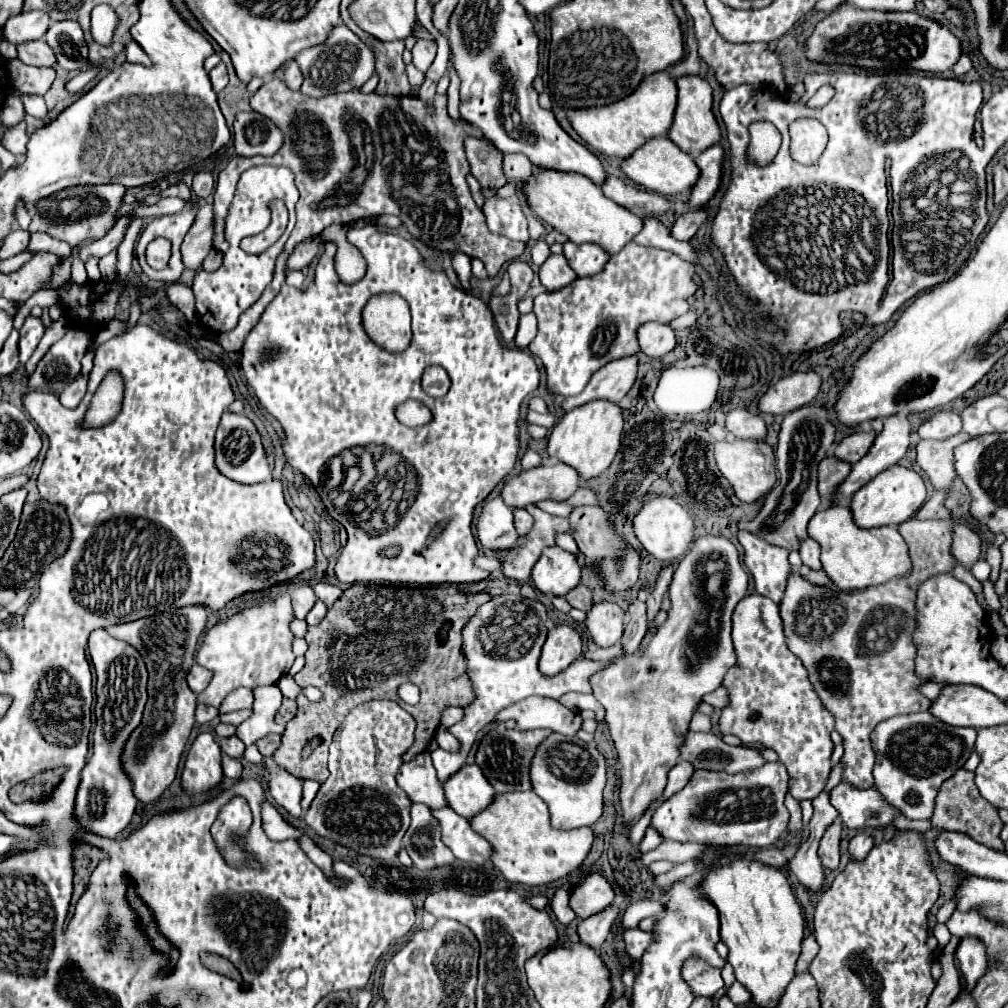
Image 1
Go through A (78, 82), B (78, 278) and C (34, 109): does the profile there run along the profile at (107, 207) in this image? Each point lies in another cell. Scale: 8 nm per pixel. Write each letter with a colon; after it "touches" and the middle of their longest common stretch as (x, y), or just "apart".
A: apart
B: touches (84, 240)
C: apart

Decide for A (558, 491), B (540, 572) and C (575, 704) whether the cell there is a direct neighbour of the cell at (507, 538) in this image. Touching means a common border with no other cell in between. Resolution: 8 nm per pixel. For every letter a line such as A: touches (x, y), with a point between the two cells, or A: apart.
A: touches (505, 502)
B: apart
C: apart

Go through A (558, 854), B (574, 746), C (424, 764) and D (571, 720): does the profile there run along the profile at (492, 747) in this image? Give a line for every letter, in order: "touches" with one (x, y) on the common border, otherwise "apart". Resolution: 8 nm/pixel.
A: touches (512, 791)
B: touches (532, 757)
C: apart
D: touches (535, 728)

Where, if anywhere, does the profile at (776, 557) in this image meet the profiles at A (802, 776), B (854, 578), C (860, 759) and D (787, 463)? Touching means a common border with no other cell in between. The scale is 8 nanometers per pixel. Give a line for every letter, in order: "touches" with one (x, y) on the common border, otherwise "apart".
A: touches (767, 597)
B: apart
C: touches (785, 586)
D: touches (764, 539)

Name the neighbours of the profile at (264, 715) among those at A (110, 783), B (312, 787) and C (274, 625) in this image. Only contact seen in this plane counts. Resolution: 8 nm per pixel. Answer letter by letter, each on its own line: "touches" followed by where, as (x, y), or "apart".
A: apart
B: apart
C: touches (264, 685)

